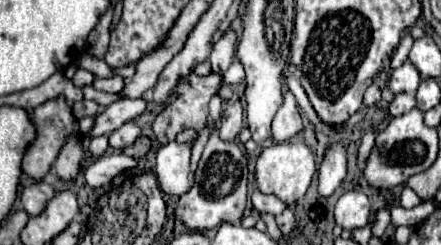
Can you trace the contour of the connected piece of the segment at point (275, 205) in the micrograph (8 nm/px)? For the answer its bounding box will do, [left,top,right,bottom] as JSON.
[251,188,285,216]

